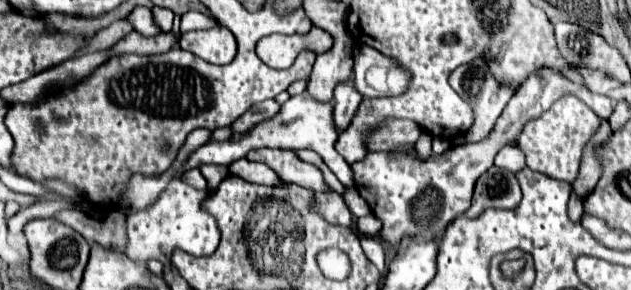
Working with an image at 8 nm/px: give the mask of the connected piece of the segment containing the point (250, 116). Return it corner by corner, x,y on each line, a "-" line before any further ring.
275,99
263,101
244,113
244,115
242,115
242,119
234,121
234,123
232,123
232,129
234,129
236,133
250,131
252,127
256,127
256,123
262,123
262,121
266,121
266,119
274,117
275,114
279,113
280,109
281,104
276,102

